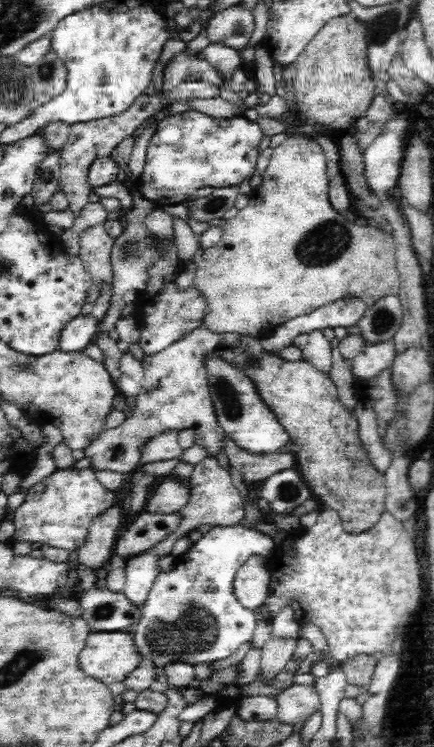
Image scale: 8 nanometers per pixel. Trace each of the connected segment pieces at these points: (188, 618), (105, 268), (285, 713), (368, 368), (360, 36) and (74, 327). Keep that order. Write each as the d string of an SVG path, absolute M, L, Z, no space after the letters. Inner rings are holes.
M214 526L210 532L183 554L174 558L175 565L170 572L162 571L156 577L154 588L142 607L141 621L134 632L137 651L148 658L157 667L181 662L192 665L208 664L222 660L249 642L256 628L254 611L242 607L234 597L233 580L236 571L248 560L251 552L271 559L275 552L275 543L271 536L264 533L251 533L244 526Z
M105 223L87 228L80 235L79 258L86 272L91 274L93 283L101 290L113 281L110 254L113 238L106 232Z
M294 682L293 685L279 690L273 698L276 699L274 717L286 724L304 724L308 717L321 710L319 694L314 686Z
M380 341L366 344L356 358L351 360L351 372L354 379L370 380L383 369L391 367L396 356L394 343Z
M342 14L329 20L307 44L304 52L295 60L296 76L293 78L295 102L297 109L318 125L324 124L332 130L348 130L352 122L359 120L370 106L374 96L373 76L367 68L366 29L352 14Z
M93 313L78 314L62 329L59 350L69 353L80 352L90 342L96 326L97 318L94 318Z

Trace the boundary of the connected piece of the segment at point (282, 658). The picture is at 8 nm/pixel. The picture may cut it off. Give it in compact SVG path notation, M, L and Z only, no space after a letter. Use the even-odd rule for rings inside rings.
M270 637L261 648L261 672L260 680L268 682L280 674L286 666L286 662L291 660L292 652L296 648L296 639L276 639Z

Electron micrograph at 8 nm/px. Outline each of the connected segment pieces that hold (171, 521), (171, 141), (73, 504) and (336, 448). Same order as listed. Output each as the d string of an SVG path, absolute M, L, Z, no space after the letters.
M139 513L122 538L115 542L114 552L118 556L130 558L149 550L162 539L178 532L182 517L176 514L142 514Z
M192 110L169 115L157 125L149 140L144 170L137 179L136 188L152 206L164 207L189 200L190 196L204 186L215 189L240 185L255 173L262 135L262 128L258 123L251 122L244 116L214 119Z
M91 468L84 470L55 470L50 476L28 489L24 502L14 512L16 527L10 543L46 542L54 548L74 550L85 543L90 524L116 503L115 494L106 489Z
M224 333L222 342L215 348L213 354L243 370L243 374L252 379L257 393L285 428L289 441L298 445L298 451L292 453L296 458L295 469L310 490L311 498L314 498L320 506L334 509L340 517L342 528L347 533L360 534L373 528L382 512L387 510L385 475L370 461L369 453L360 441L356 415L342 405L338 399L336 386L328 374L320 372L314 365L306 363L306 360L290 362L282 360L277 354L267 353L262 348L260 339L250 335Z

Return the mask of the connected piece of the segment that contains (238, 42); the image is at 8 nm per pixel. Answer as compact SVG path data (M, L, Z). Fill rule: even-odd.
M231 7L214 13L204 28L209 44L242 50L254 32L254 20L248 10Z

